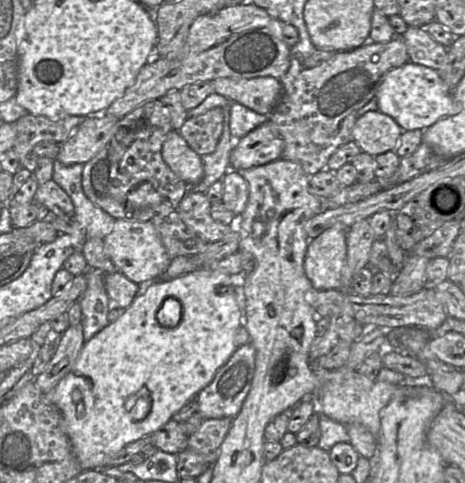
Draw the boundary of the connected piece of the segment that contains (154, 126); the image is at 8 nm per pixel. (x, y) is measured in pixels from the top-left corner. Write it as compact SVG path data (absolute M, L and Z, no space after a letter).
M160 100L143 103L120 119L109 142L84 165L82 187L85 195L115 219L152 221L177 210L189 191L189 185L169 168L162 157L163 143L172 129L169 113Z

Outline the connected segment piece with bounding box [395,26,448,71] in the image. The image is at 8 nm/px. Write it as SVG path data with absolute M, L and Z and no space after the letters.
M408 26L403 35L396 35L395 37L402 37L407 48L409 61L415 64L430 67L436 71L442 66L447 55L447 49L442 44L436 42L424 29L424 27Z

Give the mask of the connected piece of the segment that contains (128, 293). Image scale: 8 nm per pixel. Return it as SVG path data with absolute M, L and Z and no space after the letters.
M111 270L104 276L105 288L109 297L109 310L125 310L141 292L141 286L129 280L119 270Z

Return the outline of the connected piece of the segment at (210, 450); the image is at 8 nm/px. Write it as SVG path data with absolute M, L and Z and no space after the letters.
M232 418L205 419L188 439L188 448L201 454L212 466L219 457L220 447L232 425Z

